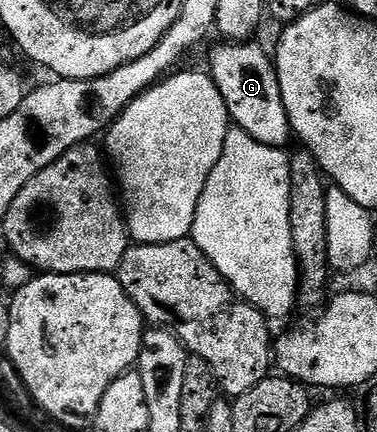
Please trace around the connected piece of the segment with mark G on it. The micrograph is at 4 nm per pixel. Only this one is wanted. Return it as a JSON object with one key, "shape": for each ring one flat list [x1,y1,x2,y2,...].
{"shape":[[223,42,220,45,211,54,209,74,218,86,218,92,225,98,232,121,262,145,282,149,288,147,293,133,288,111,284,108,284,99,281,98,279,76,275,72,272,57,253,42]]}

